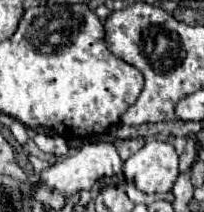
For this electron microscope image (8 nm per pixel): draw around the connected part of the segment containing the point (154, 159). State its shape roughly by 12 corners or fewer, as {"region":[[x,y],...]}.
{"region":[[147,142],[125,162],[145,194],[171,192],[179,156],[167,142]]}

